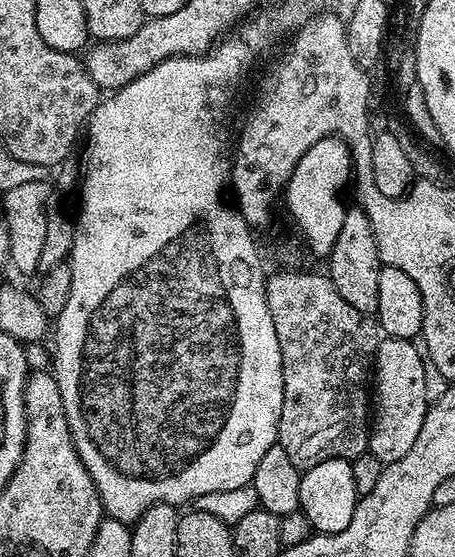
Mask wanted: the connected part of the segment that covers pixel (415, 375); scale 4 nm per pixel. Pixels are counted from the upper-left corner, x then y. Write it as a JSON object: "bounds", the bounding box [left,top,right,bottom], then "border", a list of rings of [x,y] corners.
{"bounds":[369,335,429,466],"border":[[[388,335],[380,339],[379,349],[373,357],[373,419],[369,424],[369,450],[385,466],[397,462],[397,458],[405,458],[405,453],[417,442],[417,434],[421,434],[421,422],[425,422],[425,414],[429,401],[425,394],[425,356],[412,341],[393,338]]]}

